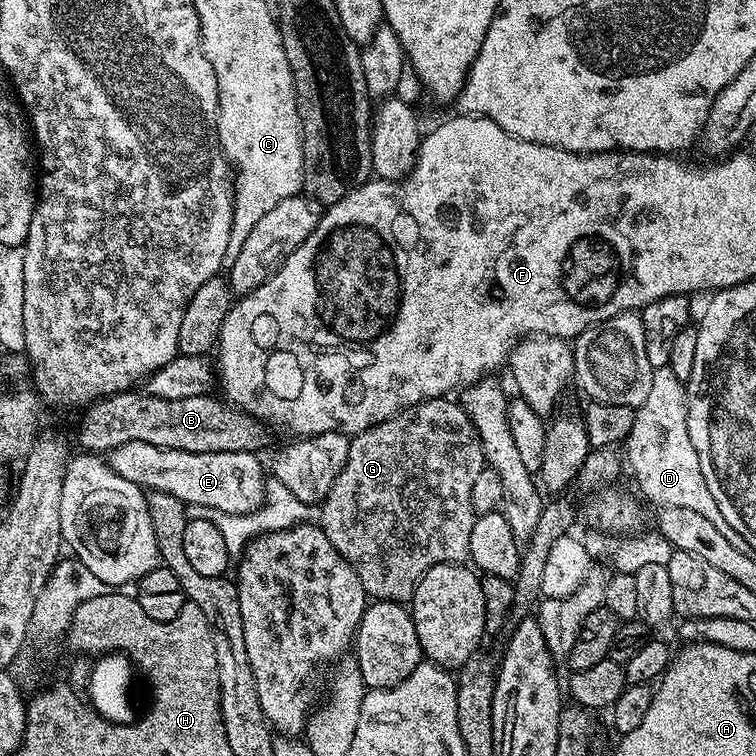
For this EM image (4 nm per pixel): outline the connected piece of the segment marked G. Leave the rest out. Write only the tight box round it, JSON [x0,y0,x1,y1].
[319,396,486,601]

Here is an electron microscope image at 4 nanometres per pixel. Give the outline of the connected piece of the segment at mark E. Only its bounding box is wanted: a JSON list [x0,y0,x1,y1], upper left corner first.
[106,442,266,518]

